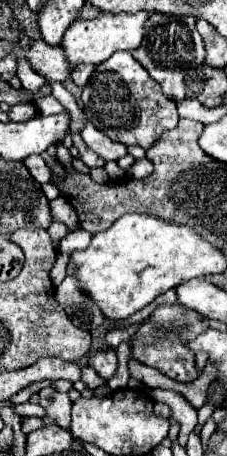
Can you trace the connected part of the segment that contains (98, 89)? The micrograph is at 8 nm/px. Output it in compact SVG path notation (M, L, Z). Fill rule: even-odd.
M116 51L110 59L100 63L82 91L82 109L90 123L94 123L104 135L116 143L140 145L150 149L154 141L168 129L176 127L178 113L176 103L170 101L160 85L148 75L148 71L126 51Z

